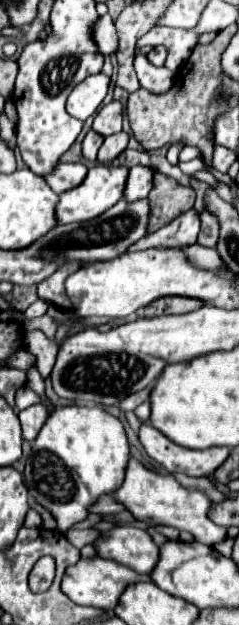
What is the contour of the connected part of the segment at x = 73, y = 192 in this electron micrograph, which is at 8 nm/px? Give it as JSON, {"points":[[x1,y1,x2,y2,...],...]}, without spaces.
{"points":[[97,166,89,168,85,180,67,192,59,194,59,202,55,206,57,212,57,224,71,224,71,222,85,222,91,218,97,218,101,212,109,210,113,204,117,204,123,196,125,180,127,180,127,168,117,168,117,166]]}

